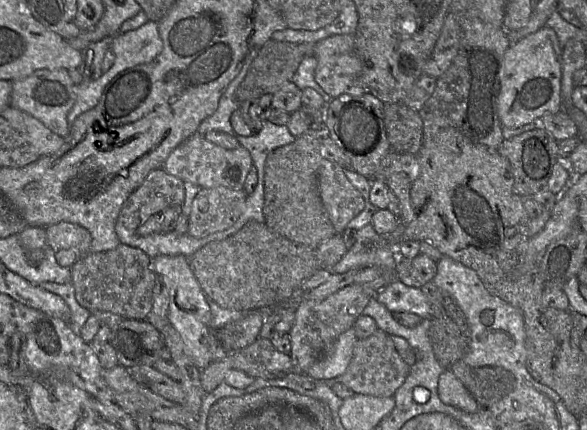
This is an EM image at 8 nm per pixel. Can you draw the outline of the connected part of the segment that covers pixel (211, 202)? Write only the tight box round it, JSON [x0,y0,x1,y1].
[188,189,246,238]

